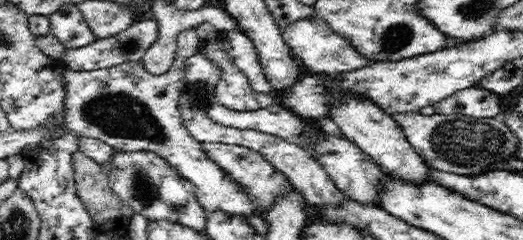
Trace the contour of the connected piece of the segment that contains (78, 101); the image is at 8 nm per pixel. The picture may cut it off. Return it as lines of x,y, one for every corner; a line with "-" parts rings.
190,27
176,35
176,49
170,68
162,74
152,74
146,70
143,59
135,59
112,68
96,69
95,71
76,72
65,66
58,70
59,76
66,78
66,95
64,100
65,126
78,136
90,138
112,146
118,153
150,152
166,160
172,169
182,177
190,180
195,186
197,200
207,213
217,210
242,216
263,214
263,208
256,203
254,197
241,183
238,183
223,167
205,154
201,142
194,139
184,127
178,109
178,95
186,83
186,63
192,55
199,52
198,36

